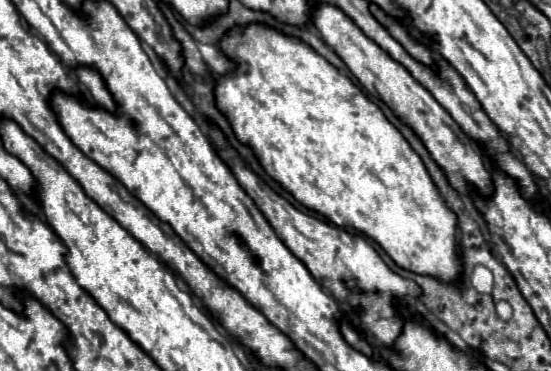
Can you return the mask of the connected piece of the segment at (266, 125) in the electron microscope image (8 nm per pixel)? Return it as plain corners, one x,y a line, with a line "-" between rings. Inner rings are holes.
258,21
248,23
248,25
236,25
230,31
226,31
226,35
220,39
220,51
234,63
234,69
228,71
226,75
218,75
218,79
216,79
216,87
214,87
216,107
230,121
236,139
254,151
262,169
274,181
278,181
284,191
288,191
298,203
324,215
332,223
340,225
340,227
352,227
352,229
368,235
394,259
396,265
400,265
408,271
414,271
420,275
438,275
438,279
454,279
454,275
458,275
458,271
462,271
462,267
458,267
458,255
454,255
454,251
456,251
456,243
454,243
456,215
446,207
446,203
438,195
438,189
434,187
420,155
410,147
410,143
404,139
404,135
388,121
384,111
374,101
370,101
346,75
342,75
332,63
328,63
322,55
318,55
310,45
306,45
298,37
284,35
278,29
258,23

